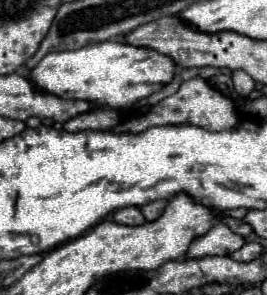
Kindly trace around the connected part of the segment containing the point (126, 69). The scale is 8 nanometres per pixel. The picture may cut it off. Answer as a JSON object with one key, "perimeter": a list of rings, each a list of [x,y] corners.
{"perimeter":[[[106,40],[80,50],[46,54],[30,72],[30,80],[34,80],[36,88],[42,92],[52,92],[56,96],[64,96],[66,100],[88,100],[92,104],[122,110],[162,90],[172,82],[174,72],[176,64],[170,56],[164,56],[152,48]]]}

